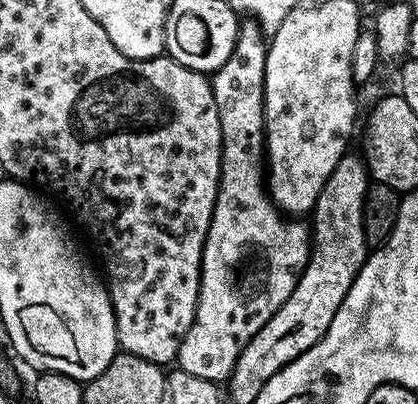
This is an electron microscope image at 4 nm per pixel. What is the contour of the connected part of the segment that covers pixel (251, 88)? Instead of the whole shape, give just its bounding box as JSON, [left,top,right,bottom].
[176,17,312,384]

